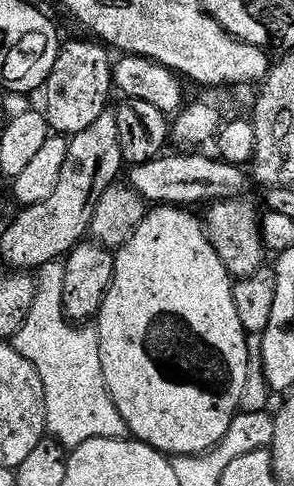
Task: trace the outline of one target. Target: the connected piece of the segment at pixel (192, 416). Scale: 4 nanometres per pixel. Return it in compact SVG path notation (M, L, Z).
M157 205L146 214L145 219L135 229L131 241L127 241L116 252L113 261L113 280L101 306L101 312L95 320L97 339L101 343L101 360L103 361L103 377L109 387L111 397L115 401L115 409L123 417L129 427L132 438L146 443L170 457L179 455L202 455L223 441L224 434L231 427L232 419L241 409L243 389L247 385L249 372L249 339L247 332L239 321L239 313L235 313L235 297L233 296L234 280L229 270L223 265L217 250L211 245L202 220L193 216L192 210L183 207Z

